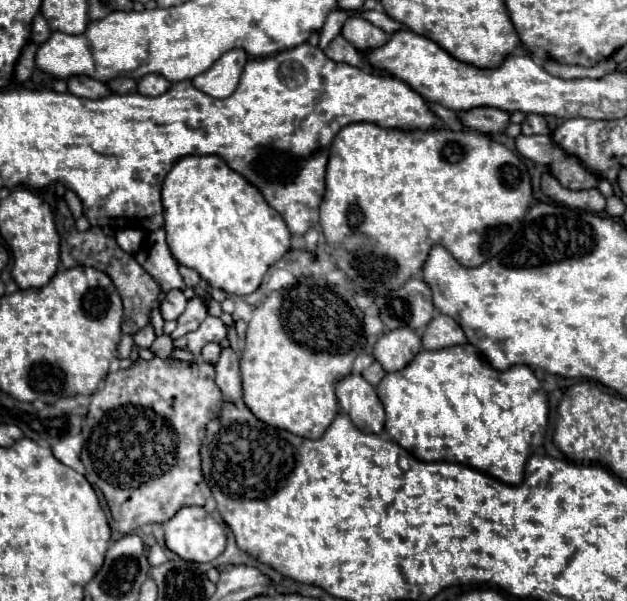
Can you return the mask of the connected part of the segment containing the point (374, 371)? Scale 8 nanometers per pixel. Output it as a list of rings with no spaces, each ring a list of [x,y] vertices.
[[[373,361],[373,365],[363,373],[363,379],[365,379],[365,381],[369,381],[369,383],[375,387],[375,385],[381,381],[381,377],[383,377],[383,375],[385,375],[383,367],[381,367],[377,361]]]

